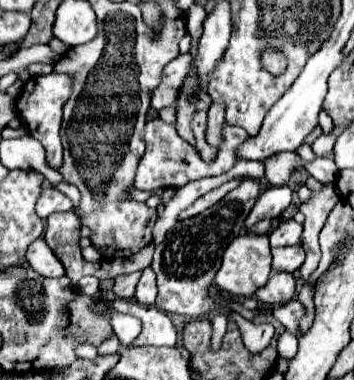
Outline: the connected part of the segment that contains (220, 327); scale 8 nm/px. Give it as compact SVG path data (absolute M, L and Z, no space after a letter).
M216 312L212 316L212 326L214 326L214 332L212 332L212 350L216 350L220 346L220 340L226 332L226 326L228 326L228 316L224 312Z

